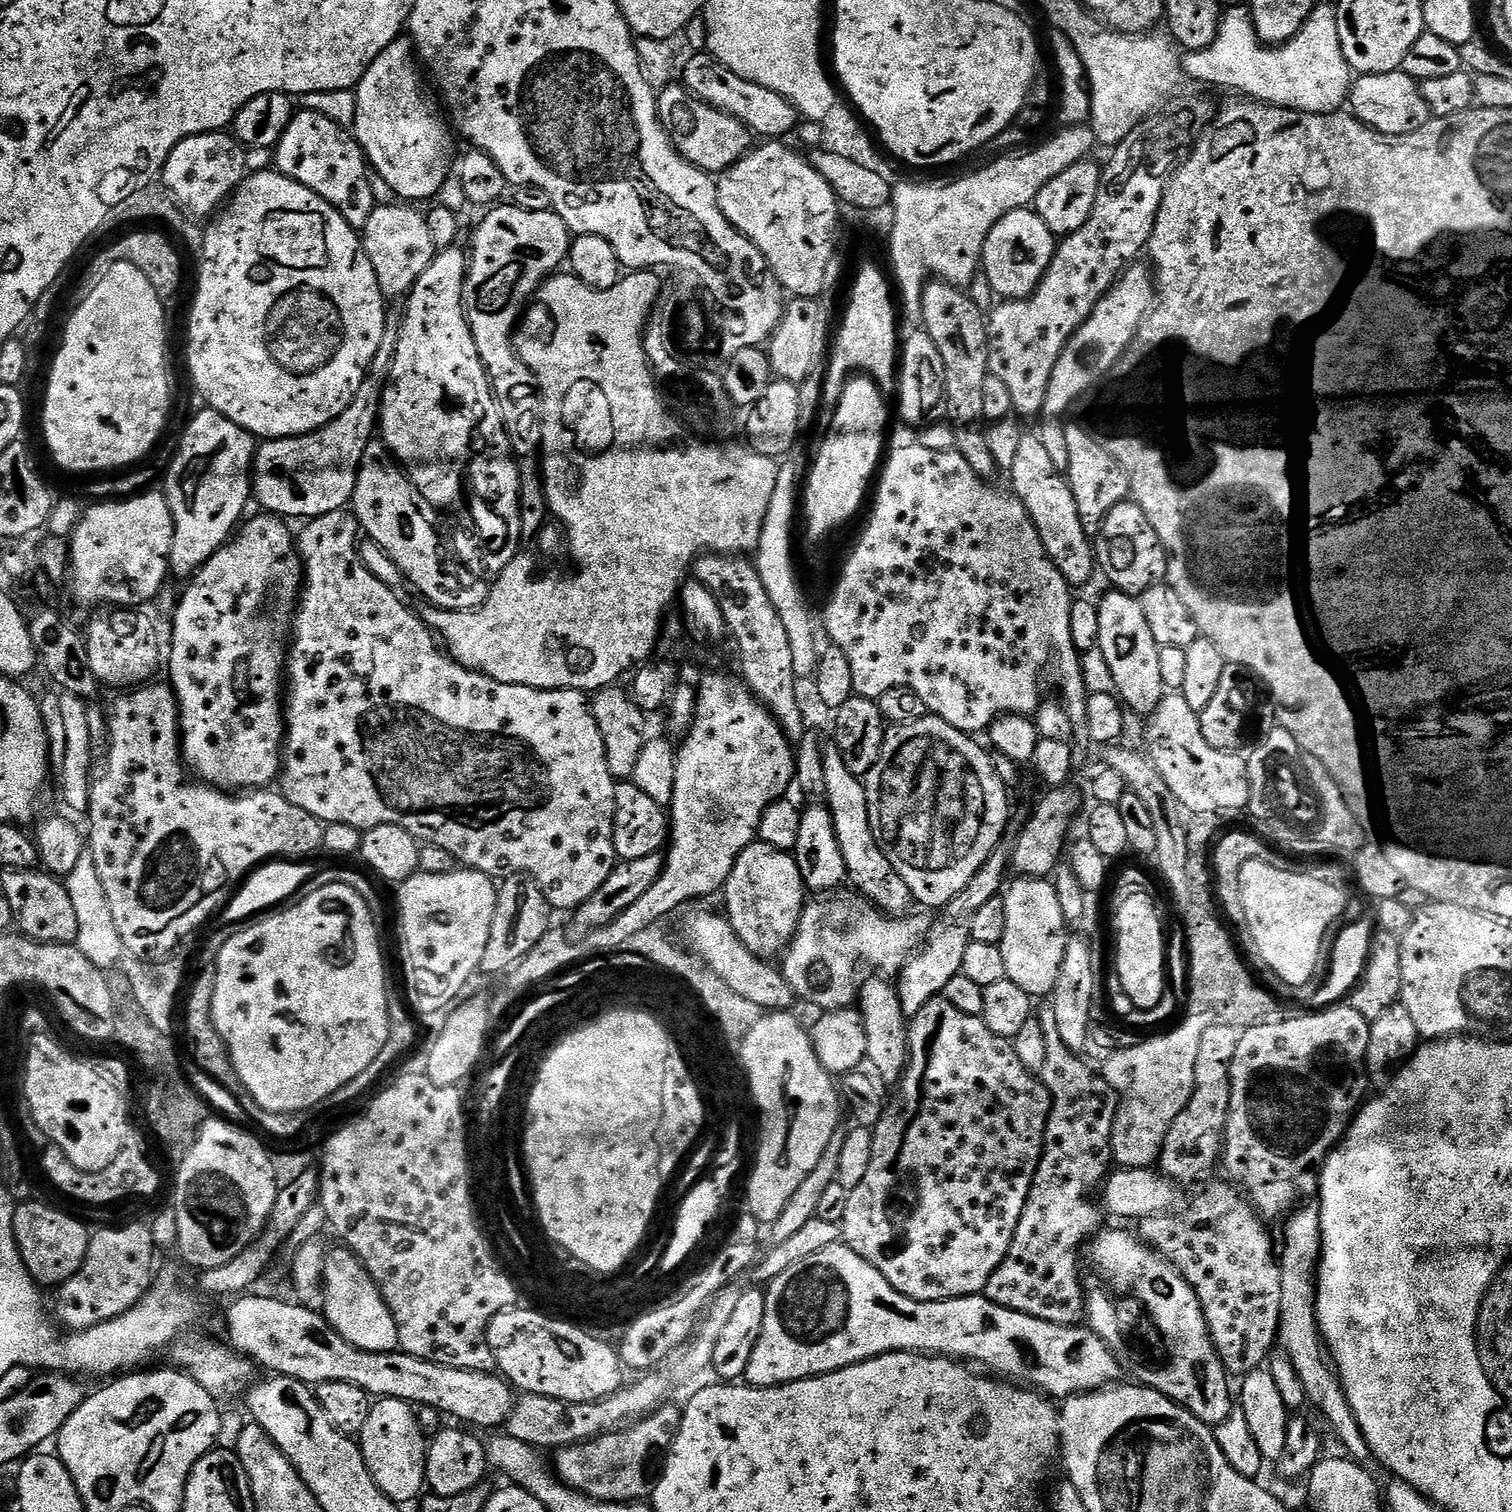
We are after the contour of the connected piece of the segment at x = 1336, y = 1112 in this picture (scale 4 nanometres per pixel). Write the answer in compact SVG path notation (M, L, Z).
M1341 1002L1335 1006L1325 1007L1324 1012L1312 1012L1309 1016L1294 1014L1286 1022L1277 1022L1271 1026L1254 1026L1241 1031L1238 1050L1234 1050L1234 1062L1230 1066L1230 1110L1228 1111L1228 1125L1224 1131L1224 1147L1222 1149L1222 1168L1228 1171L1227 1179L1233 1185L1239 1186L1252 1202L1252 1207L1265 1221L1273 1222L1281 1216L1287 1217L1293 1211L1295 1204L1308 1200L1320 1191L1320 1182L1317 1173L1312 1168L1319 1169L1327 1160L1332 1149L1344 1138L1353 1116L1365 1103L1364 1095L1368 1092L1370 1073L1366 1067L1366 1046L1370 1046L1370 1021L1358 1010L1354 1010L1351 1003Z

